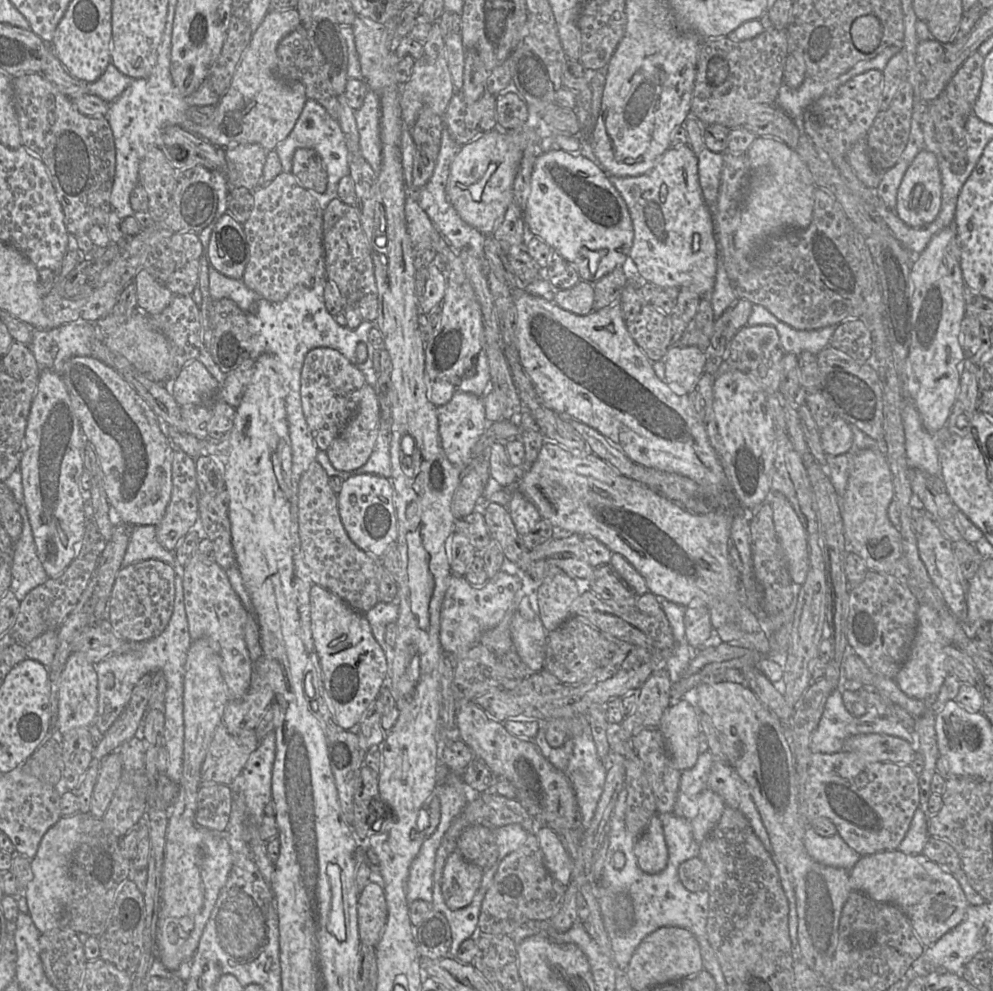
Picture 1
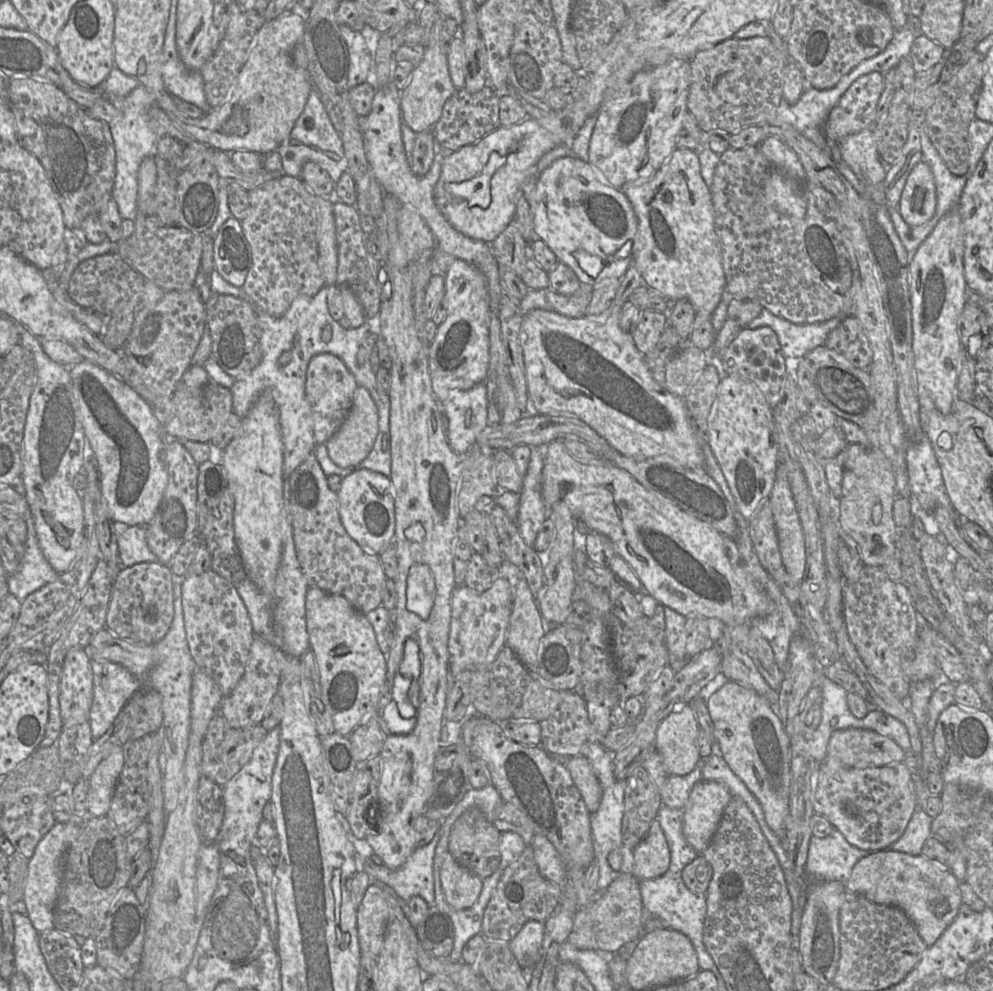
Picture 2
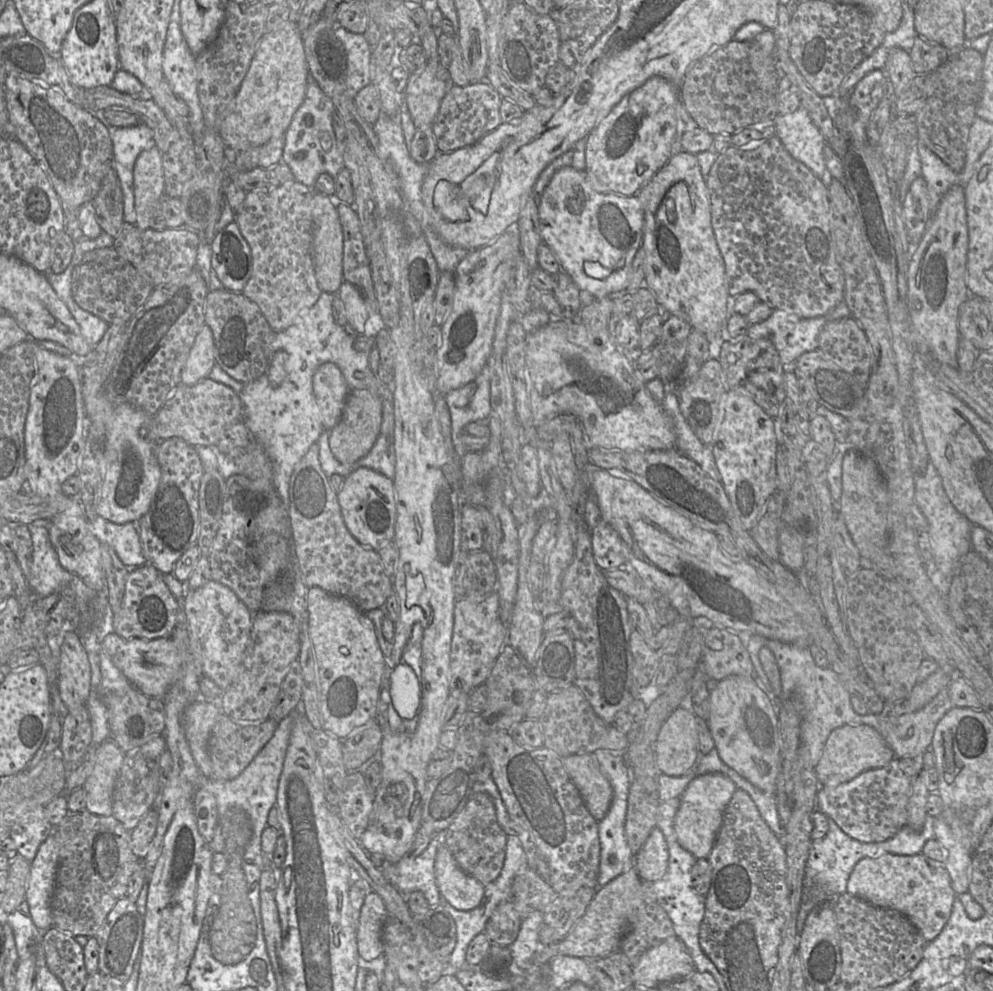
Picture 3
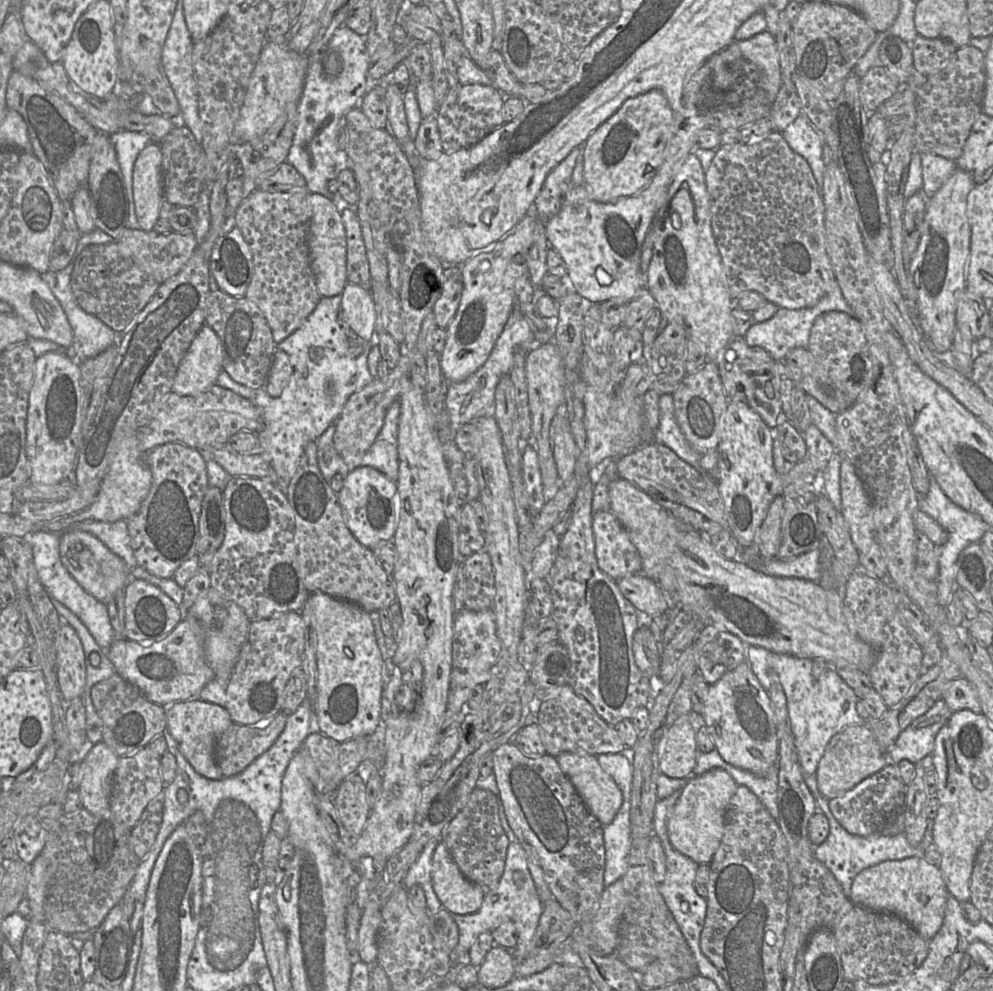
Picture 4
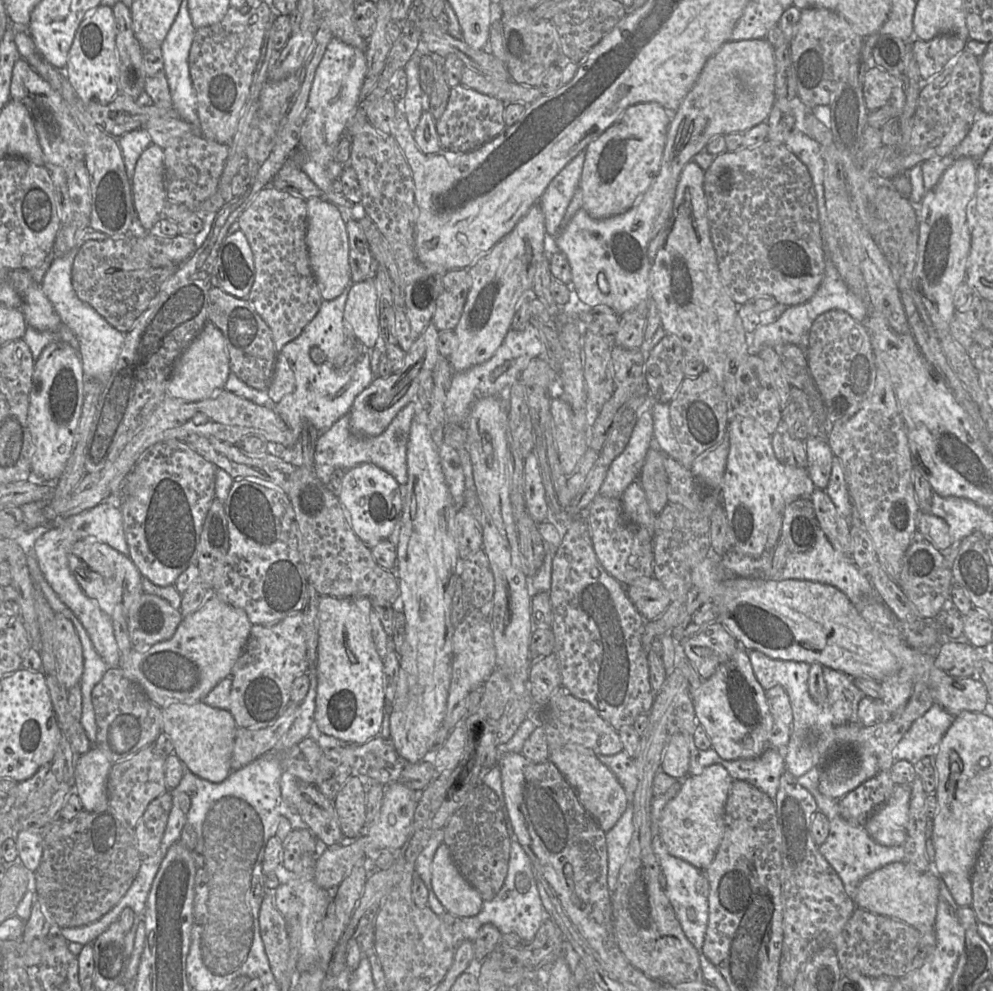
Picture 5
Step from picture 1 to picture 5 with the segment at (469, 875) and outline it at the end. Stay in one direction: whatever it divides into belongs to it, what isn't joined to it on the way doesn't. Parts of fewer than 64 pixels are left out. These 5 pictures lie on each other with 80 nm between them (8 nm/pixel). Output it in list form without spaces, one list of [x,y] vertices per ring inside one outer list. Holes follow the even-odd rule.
[[[444,842],[432,861],[432,886],[445,910],[456,917],[473,917],[483,908],[481,894],[461,875]]]

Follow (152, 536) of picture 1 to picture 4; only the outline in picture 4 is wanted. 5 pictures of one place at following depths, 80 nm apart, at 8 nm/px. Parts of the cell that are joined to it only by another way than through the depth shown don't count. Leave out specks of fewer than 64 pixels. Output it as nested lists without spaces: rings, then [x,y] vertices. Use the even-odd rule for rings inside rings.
[[[85,520],[75,524],[73,529],[88,532],[98,538],[112,553],[120,557],[128,568],[138,566],[125,520],[115,522]]]

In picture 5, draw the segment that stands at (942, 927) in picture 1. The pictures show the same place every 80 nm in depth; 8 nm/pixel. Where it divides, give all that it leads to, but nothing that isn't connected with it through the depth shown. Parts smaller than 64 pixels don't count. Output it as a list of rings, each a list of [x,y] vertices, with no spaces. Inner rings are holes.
[[[903,862],[888,864],[866,876],[860,883],[856,907],[900,920],[921,932],[935,932],[940,878],[930,870],[921,873]]]

